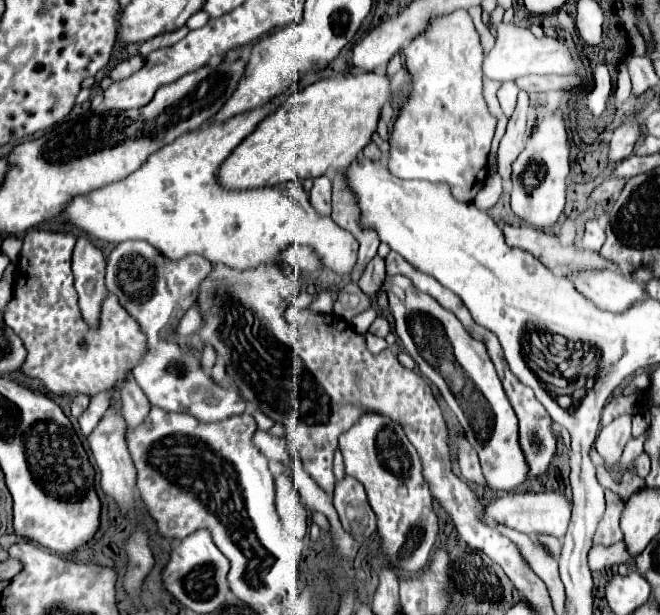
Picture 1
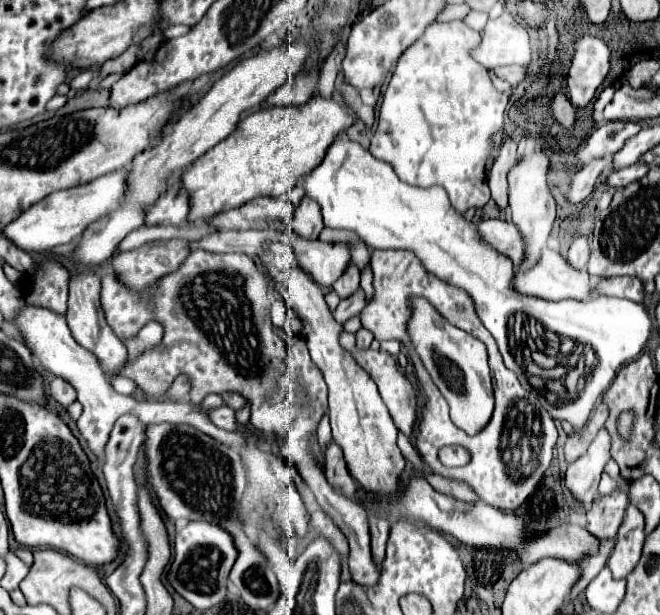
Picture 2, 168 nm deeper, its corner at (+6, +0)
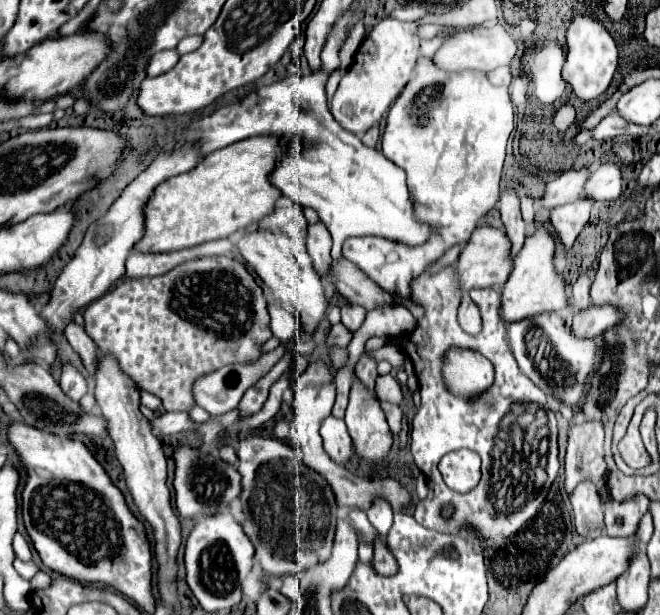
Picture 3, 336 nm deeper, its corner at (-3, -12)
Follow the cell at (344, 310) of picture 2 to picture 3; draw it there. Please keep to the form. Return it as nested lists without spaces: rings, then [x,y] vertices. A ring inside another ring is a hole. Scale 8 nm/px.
[[[336,324],[336,326],[330,328],[330,344],[348,346],[350,340],[352,340],[352,332],[348,332],[342,324]]]

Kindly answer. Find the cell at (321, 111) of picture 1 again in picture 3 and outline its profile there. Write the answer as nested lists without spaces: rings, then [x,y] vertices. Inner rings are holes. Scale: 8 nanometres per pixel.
[[[256,136],[242,142],[236,142],[232,146],[226,146],[218,152],[208,154],[202,162],[198,162],[196,168],[190,172],[178,174],[170,180],[164,180],[150,196],[144,208],[144,236],[134,246],[134,250],[144,254],[162,254],[162,252],[174,252],[182,248],[192,248],[210,240],[228,238],[232,232],[242,230],[258,220],[262,220],[266,214],[270,214],[276,206],[276,200],[280,198],[280,192],[270,184],[268,176],[274,170],[274,164],[282,156],[282,142],[274,136]]]

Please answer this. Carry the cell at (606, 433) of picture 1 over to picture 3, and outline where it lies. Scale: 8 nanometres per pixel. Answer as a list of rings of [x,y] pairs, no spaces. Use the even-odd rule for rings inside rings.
[[[582,482],[570,496],[572,510],[574,510],[574,526],[578,536],[584,540],[592,540],[602,534],[604,512],[600,506],[600,496],[594,484]]]

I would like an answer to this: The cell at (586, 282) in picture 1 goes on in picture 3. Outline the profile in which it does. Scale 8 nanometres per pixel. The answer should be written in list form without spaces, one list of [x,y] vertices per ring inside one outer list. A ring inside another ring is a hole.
[[[540,228],[532,236],[526,238],[526,244],[524,244],[522,252],[514,258],[512,272],[502,290],[500,318],[504,322],[518,322],[518,320],[536,316],[540,312],[566,308],[566,304],[568,304],[566,284],[564,284],[564,278],[560,274],[556,274],[552,258],[554,258],[554,236],[548,230]]]

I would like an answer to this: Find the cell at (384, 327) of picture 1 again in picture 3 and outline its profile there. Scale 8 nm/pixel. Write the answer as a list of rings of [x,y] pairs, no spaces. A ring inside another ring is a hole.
[[[362,354],[358,364],[356,364],[356,376],[368,390],[374,390],[374,384],[376,384],[376,378],[378,378],[376,362],[372,358],[368,358],[366,354]]]

